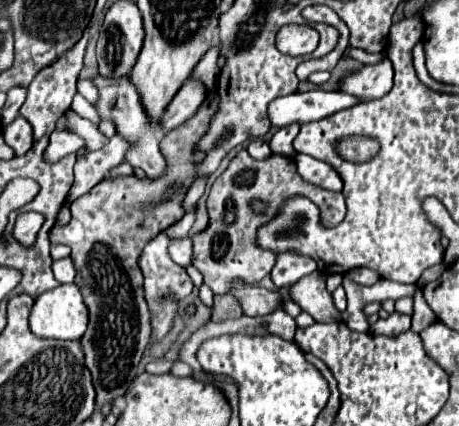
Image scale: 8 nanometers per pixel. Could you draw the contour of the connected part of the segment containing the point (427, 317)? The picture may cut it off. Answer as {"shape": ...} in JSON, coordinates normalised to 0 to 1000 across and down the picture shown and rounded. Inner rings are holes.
{"shape":[[[917,674],[908,678],[900,707],[904,707],[904,730],[900,730],[900,754],[895,754],[895,777],[913,782],[913,777],[930,772],[930,763],[948,758],[952,744],[948,744],[948,735],[943,735],[943,725],[930,716],[930,707],[922,702]]]}

